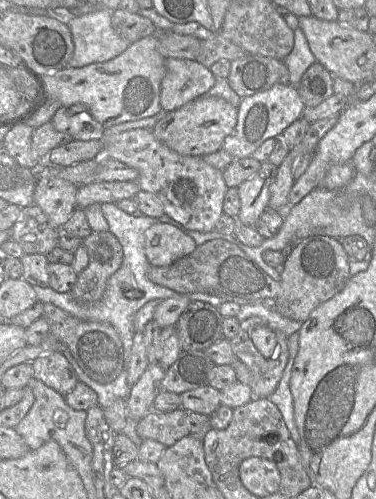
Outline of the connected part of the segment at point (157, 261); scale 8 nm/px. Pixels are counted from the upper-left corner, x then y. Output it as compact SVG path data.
M155 223L145 232L145 255L151 266L165 267L191 254L197 244L179 228Z

